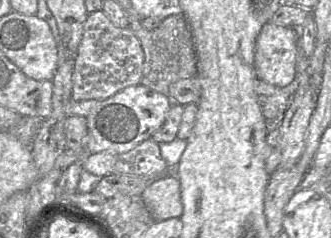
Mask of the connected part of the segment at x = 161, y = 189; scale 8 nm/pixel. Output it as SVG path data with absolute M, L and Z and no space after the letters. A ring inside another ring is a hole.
M173 169L148 184L141 198L153 221L180 217L182 214L180 182Z

